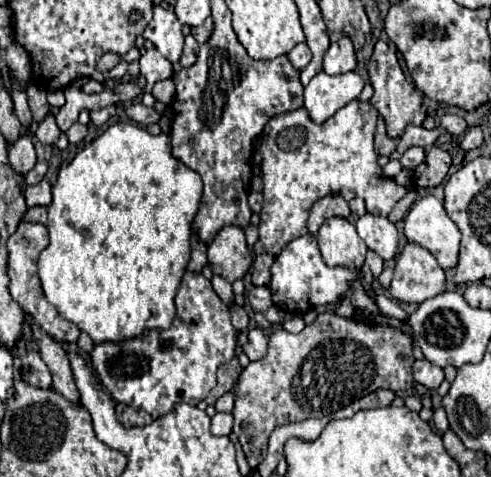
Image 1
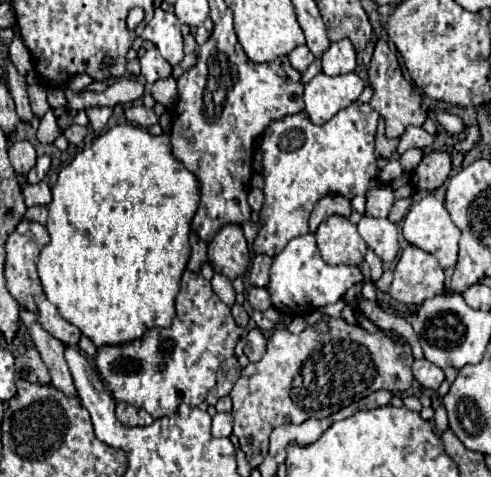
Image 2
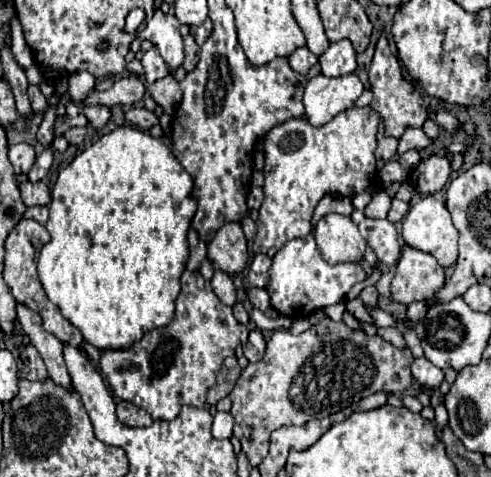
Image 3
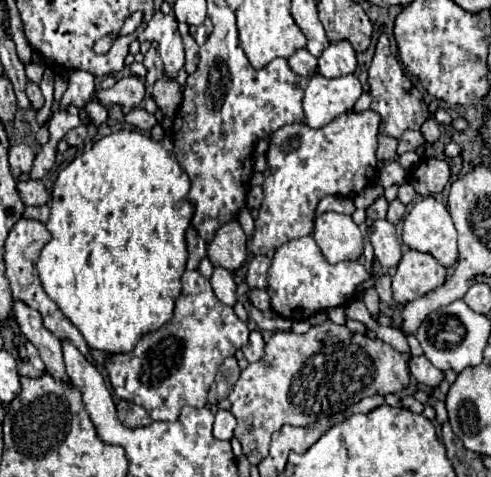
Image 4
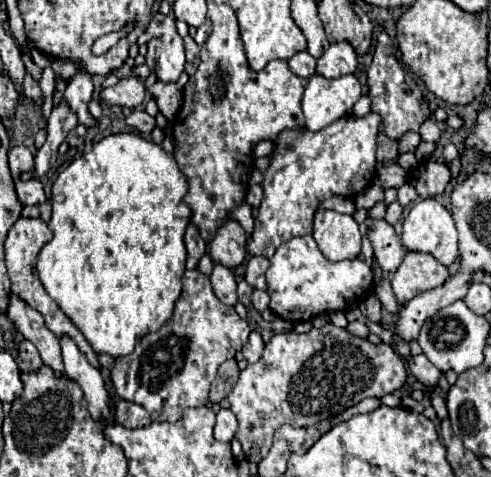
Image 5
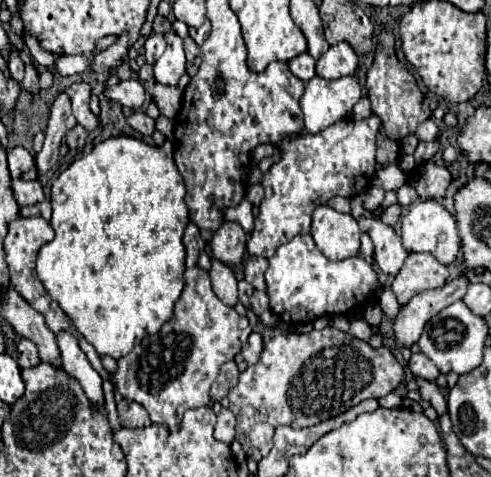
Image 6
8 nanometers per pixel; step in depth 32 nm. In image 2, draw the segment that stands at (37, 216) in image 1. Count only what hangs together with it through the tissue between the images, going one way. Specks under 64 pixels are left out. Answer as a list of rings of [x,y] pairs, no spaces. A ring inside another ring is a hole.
[[[32,206],[32,208],[28,208],[28,212],[26,212],[24,218],[45,225],[48,218],[48,208],[46,206]]]

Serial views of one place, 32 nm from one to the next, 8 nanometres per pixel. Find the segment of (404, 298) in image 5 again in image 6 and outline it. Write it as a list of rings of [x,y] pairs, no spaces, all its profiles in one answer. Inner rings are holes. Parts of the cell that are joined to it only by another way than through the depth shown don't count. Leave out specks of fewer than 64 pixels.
[[[410,254],[392,282],[392,292],[396,294],[398,304],[404,306],[416,294],[430,288],[442,288],[446,282],[448,268],[432,254]]]

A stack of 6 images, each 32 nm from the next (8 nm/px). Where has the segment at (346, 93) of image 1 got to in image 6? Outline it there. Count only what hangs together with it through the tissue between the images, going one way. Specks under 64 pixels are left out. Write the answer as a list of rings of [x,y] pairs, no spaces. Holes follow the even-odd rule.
[[[314,76],[300,98],[304,112],[304,130],[318,134],[324,128],[352,116],[354,104],[360,100],[360,86],[354,76],[340,80],[324,80]]]

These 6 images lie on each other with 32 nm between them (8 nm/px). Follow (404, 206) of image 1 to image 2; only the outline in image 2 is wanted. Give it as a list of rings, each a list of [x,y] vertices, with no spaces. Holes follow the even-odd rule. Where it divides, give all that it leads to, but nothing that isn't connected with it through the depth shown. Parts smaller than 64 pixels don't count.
[[[396,200],[390,214],[388,214],[388,220],[400,222],[408,214],[408,208],[410,208],[410,200]]]

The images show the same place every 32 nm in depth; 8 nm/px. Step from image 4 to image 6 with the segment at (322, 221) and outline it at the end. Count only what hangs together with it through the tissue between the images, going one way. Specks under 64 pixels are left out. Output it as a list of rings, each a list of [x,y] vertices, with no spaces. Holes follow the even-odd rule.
[[[318,206],[312,214],[312,238],[328,260],[344,260],[360,252],[360,228],[350,214]]]

